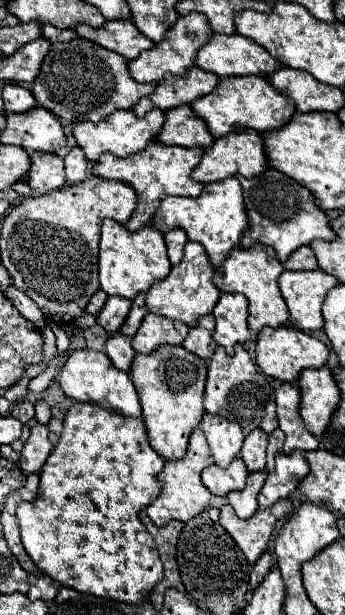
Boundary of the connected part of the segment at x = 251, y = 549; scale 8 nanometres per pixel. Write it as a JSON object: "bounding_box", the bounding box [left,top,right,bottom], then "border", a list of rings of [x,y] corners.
{"bounding_box":[219,498,293,564],"border":[[[285,498],[285,500],[277,500],[269,508],[259,508],[249,520],[243,520],[243,518],[237,518],[235,510],[229,504],[225,504],[221,508],[219,524],[231,534],[231,538],[243,550],[245,558],[251,564],[255,564],[255,560],[267,550],[275,524],[287,518],[291,512],[293,512],[293,502]]]}

